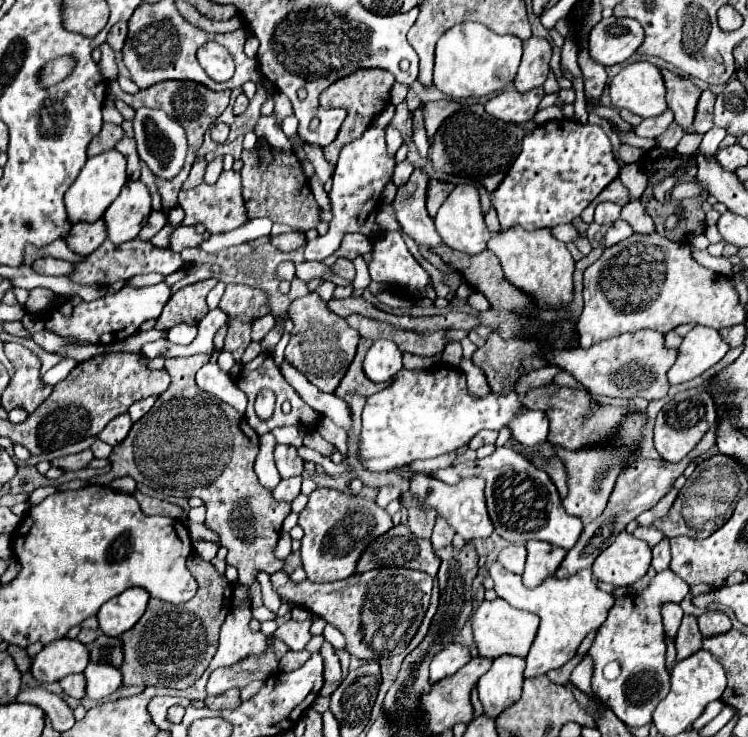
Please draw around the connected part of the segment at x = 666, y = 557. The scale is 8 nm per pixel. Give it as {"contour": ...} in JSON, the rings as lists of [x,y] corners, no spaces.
{"contour":[[[668,538],[660,540],[658,546],[652,548],[652,561],[651,565],[656,572],[668,569],[670,564],[670,546],[668,546]]]}

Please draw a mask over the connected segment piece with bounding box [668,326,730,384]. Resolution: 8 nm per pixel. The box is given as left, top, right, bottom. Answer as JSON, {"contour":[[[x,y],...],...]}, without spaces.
{"contour":[[[694,326],[684,336],[680,354],[674,366],[668,370],[670,384],[682,384],[700,376],[718,360],[722,360],[728,350],[730,346],[724,342],[718,330],[710,326]]]}

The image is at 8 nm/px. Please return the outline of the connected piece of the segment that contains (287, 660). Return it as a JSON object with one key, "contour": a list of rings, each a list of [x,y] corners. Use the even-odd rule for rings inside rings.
{"contour":[[[290,650],[290,652],[286,652],[286,656],[282,658],[282,670],[284,670],[284,672],[292,672],[292,670],[300,668],[308,658],[310,658],[310,652],[306,652],[306,650],[302,650],[302,652]]]}

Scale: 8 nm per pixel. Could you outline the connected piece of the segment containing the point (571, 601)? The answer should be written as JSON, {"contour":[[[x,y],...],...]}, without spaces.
{"contour":[[[500,562],[490,564],[490,576],[494,580],[494,590],[498,598],[510,602],[514,608],[528,610],[540,616],[540,628],[530,648],[530,654],[526,658],[526,672],[524,672],[526,678],[542,676],[548,670],[554,670],[566,664],[576,654],[580,642],[592,630],[598,630],[604,624],[610,608],[614,606],[614,596],[608,592],[602,592],[596,586],[596,580],[592,578],[590,568],[580,570],[578,574],[570,578],[562,578],[562,580],[556,576],[548,576],[536,588],[526,588],[522,584],[521,575],[504,570]]]}

